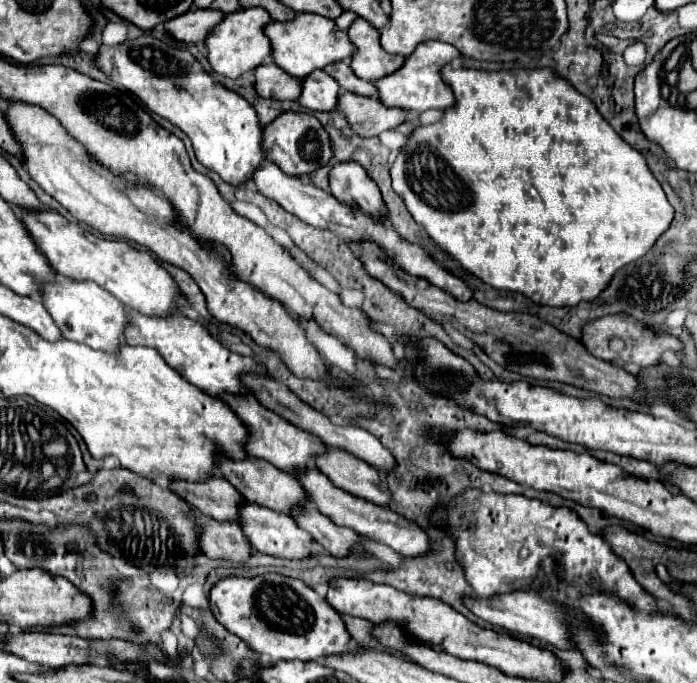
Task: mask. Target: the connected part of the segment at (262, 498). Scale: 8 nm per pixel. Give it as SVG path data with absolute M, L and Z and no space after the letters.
M226 456L226 460L218 460L218 462L220 462L218 474L222 474L248 502L268 506L272 510L286 512L286 514L290 514L290 510L294 506L306 504L304 488L300 486L300 482L292 476L286 476L286 472L282 472L280 468L274 468L274 464L266 464L266 460L258 460L258 458L250 456L250 460L238 462L238 460L232 460Z

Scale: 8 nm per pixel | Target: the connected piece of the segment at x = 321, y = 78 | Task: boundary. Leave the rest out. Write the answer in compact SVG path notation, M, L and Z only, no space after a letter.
M324 70L312 72L302 80L302 94L298 102L308 110L334 112L338 108L338 82Z

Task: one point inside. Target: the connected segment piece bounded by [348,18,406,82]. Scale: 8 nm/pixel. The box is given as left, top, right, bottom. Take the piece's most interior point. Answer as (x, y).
(370, 61)

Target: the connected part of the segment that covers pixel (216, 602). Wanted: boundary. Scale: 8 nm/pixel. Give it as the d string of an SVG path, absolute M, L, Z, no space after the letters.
M268 572L256 578L222 578L210 590L210 610L230 632L242 638L248 648L268 654L272 660L322 660L330 654L350 650L350 634L340 614L302 580Z

